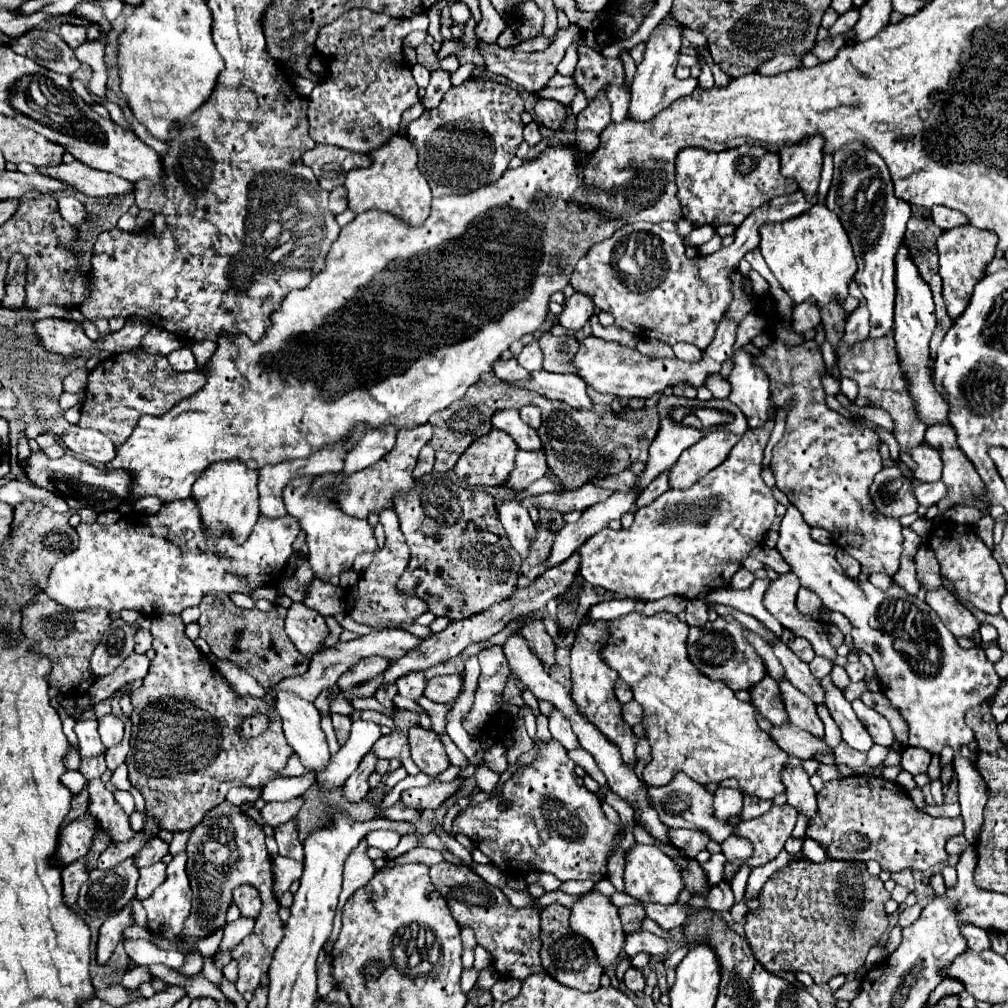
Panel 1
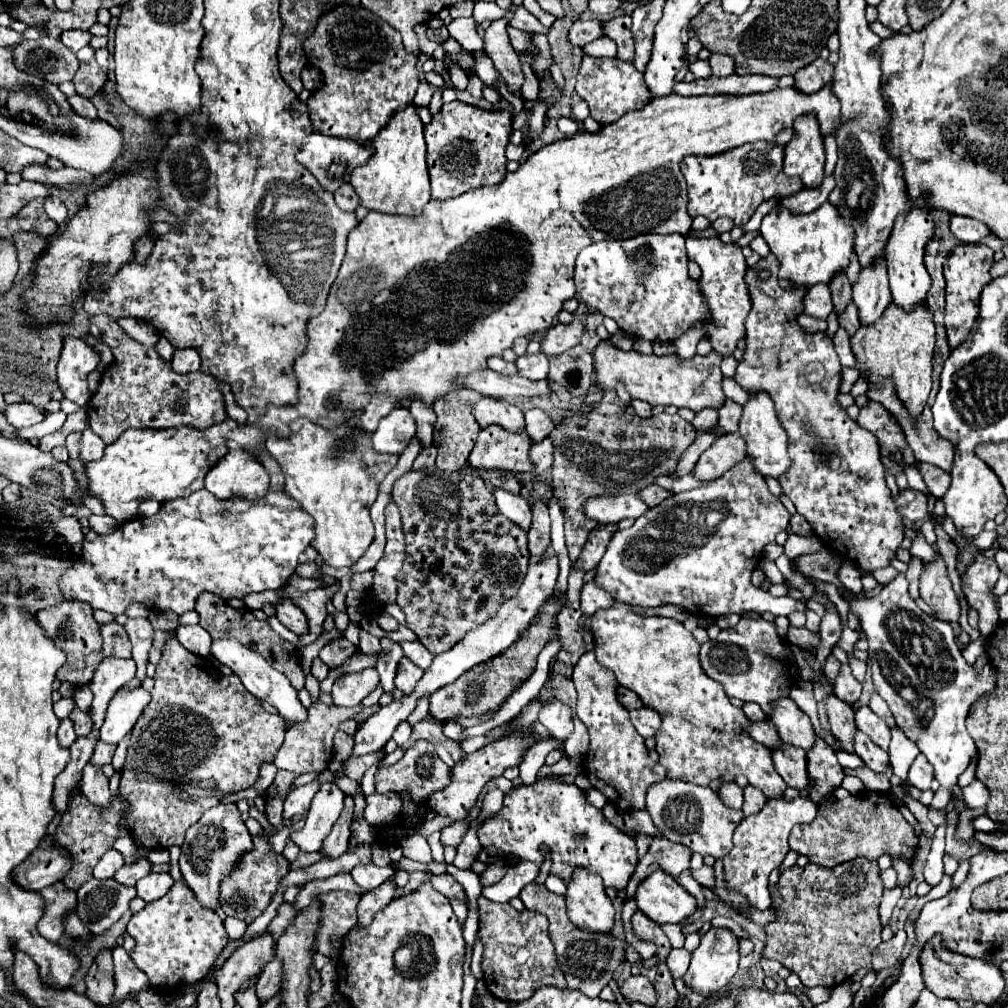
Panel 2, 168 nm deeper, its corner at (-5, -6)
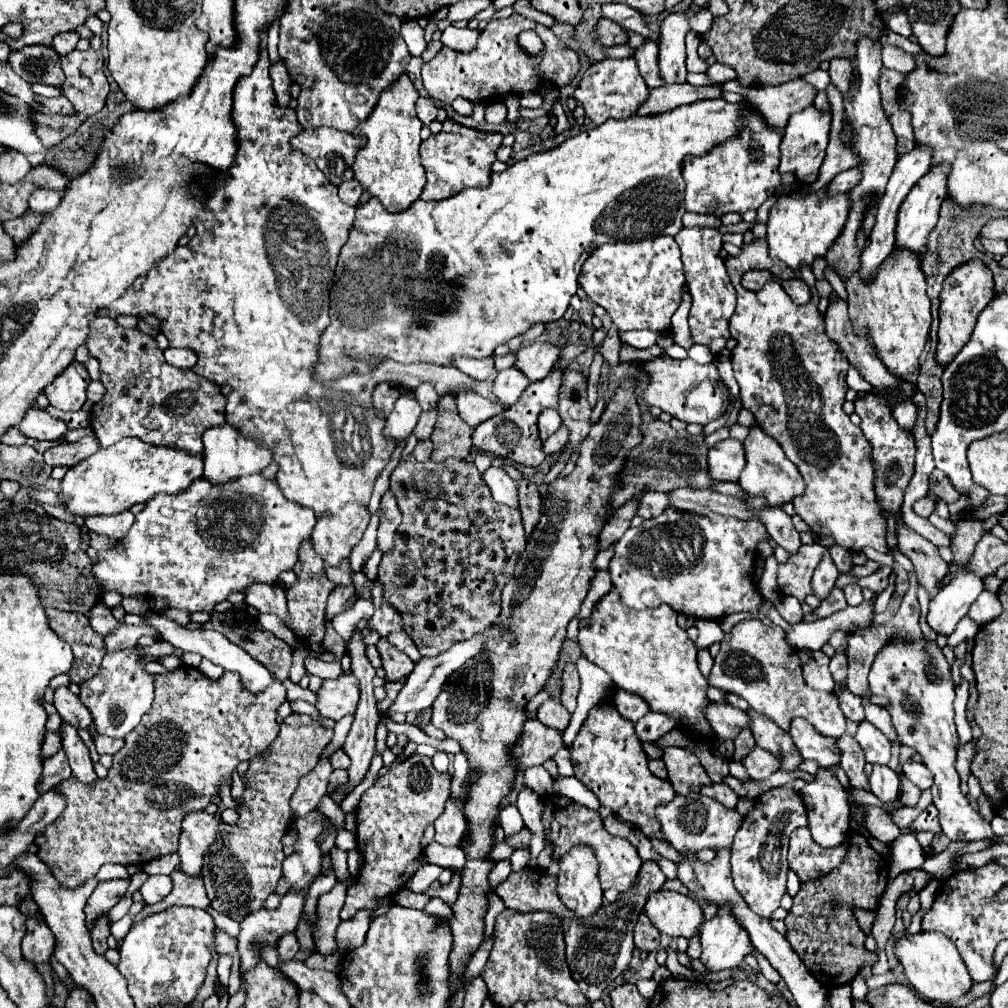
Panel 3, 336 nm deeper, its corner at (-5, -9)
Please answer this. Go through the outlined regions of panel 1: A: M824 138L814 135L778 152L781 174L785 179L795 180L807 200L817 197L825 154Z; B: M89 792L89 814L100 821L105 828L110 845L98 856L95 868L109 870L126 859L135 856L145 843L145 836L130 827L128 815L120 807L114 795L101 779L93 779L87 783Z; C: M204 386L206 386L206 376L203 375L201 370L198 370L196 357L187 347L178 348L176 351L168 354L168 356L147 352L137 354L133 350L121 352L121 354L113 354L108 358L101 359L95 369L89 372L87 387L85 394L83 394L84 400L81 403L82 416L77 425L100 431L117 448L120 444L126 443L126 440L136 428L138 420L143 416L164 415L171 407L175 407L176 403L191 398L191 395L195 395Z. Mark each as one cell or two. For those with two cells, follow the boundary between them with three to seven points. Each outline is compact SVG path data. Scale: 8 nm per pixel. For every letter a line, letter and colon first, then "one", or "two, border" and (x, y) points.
A: one
B: two, border (135, 833), (125, 842), (110, 842)
C: two, border (166, 356), (165, 359), (174, 370), (197, 370)

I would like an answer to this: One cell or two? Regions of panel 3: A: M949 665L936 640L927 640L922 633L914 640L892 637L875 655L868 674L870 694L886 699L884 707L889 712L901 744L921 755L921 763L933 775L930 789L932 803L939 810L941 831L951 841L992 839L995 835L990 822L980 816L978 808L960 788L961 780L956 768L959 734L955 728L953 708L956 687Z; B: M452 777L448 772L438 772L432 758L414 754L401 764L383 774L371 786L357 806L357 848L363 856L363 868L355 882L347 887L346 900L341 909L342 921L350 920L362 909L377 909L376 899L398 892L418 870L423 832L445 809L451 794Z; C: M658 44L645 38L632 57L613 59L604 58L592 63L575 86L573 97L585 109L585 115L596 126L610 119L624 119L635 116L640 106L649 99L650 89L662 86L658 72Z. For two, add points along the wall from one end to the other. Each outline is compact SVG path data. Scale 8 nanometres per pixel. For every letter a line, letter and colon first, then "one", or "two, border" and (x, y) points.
A: one
B: one
C: two, border (632, 57), (640, 76), (650, 88)

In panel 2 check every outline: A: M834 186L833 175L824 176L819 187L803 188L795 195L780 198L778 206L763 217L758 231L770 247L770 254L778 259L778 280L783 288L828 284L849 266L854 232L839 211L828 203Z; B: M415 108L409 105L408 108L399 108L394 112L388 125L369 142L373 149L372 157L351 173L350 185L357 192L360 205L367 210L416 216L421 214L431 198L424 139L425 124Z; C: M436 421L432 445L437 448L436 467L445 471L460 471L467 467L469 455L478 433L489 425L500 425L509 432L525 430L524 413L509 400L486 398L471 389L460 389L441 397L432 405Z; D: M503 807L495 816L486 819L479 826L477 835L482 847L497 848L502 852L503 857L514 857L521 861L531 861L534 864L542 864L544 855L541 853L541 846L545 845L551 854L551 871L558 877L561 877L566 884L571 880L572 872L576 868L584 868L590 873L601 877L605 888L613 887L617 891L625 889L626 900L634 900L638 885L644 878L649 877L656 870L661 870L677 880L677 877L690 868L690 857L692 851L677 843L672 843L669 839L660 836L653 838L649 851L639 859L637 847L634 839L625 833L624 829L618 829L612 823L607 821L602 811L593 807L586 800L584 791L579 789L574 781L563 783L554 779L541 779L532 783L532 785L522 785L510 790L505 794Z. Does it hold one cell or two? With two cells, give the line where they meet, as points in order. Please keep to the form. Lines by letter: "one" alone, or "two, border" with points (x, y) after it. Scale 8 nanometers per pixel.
A: two, border (827, 201), (825, 200), (810, 212), (805, 213), (794, 212), (783, 205), (778, 206)
B: one
C: two, border (484, 397), (471, 410), (472, 416), (481, 428)
D: two, border (639, 859), (626, 884), (626, 888)

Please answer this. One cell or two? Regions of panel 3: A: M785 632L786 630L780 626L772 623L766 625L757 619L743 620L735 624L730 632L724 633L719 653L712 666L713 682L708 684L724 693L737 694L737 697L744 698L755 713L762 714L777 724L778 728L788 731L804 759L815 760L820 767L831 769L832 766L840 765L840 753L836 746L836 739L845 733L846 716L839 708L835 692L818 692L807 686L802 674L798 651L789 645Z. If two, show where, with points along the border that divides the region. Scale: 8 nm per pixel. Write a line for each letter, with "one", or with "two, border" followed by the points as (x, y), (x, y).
A: two, border (788, 731), (789, 723), (799, 716), (806, 719), (822, 735), (835, 739)

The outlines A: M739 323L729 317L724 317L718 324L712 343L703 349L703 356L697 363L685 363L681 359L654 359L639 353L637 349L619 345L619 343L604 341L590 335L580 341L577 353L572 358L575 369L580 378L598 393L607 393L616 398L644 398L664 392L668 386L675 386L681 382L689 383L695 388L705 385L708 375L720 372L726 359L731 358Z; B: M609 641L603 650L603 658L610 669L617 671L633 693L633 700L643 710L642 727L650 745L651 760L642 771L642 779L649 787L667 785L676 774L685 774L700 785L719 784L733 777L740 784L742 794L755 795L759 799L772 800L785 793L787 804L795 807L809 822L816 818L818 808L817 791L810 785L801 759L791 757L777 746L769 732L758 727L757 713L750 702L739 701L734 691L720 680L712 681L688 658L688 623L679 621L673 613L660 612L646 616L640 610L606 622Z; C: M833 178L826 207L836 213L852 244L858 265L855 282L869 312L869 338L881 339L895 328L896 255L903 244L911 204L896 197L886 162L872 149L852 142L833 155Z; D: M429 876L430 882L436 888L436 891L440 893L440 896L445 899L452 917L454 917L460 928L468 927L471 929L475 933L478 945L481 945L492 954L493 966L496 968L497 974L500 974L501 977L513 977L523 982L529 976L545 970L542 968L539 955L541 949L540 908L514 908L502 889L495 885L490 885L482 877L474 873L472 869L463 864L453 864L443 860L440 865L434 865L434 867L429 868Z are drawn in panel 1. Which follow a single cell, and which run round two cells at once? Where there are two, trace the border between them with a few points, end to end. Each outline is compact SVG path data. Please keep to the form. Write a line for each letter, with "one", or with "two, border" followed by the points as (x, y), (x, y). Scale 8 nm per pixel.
A: one
B: two, border (791, 757), (780, 772), (785, 792)
C: one
D: one

